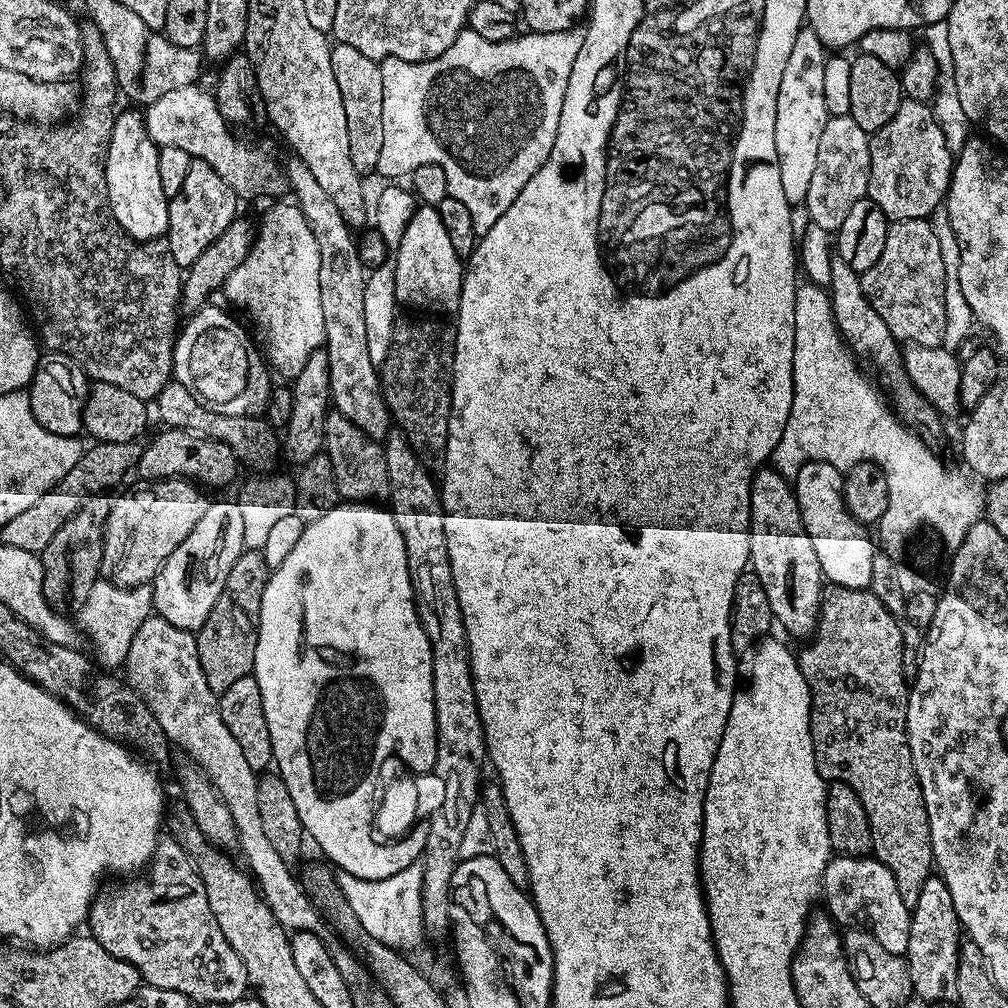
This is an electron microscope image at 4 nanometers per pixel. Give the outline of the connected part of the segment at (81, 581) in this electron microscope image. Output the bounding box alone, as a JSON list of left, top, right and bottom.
[38,494,113,614]

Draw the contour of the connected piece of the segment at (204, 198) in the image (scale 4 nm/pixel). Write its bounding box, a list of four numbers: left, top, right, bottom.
[166,160,238,270]

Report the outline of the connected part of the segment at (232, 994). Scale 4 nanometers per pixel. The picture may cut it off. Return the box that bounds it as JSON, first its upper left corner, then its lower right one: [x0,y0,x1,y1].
[86,838,250,1006]

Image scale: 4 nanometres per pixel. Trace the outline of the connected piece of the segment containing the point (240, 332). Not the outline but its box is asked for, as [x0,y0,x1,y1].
[172,306,274,416]

